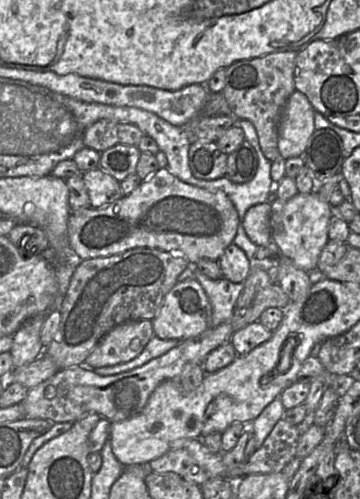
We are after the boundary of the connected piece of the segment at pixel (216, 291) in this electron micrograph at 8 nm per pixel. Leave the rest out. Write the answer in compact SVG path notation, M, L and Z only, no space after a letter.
M191 264L178 276L178 282L194 278L201 284L210 301L211 327L230 322L237 299L244 289L244 282L233 283L226 278L211 279Z

